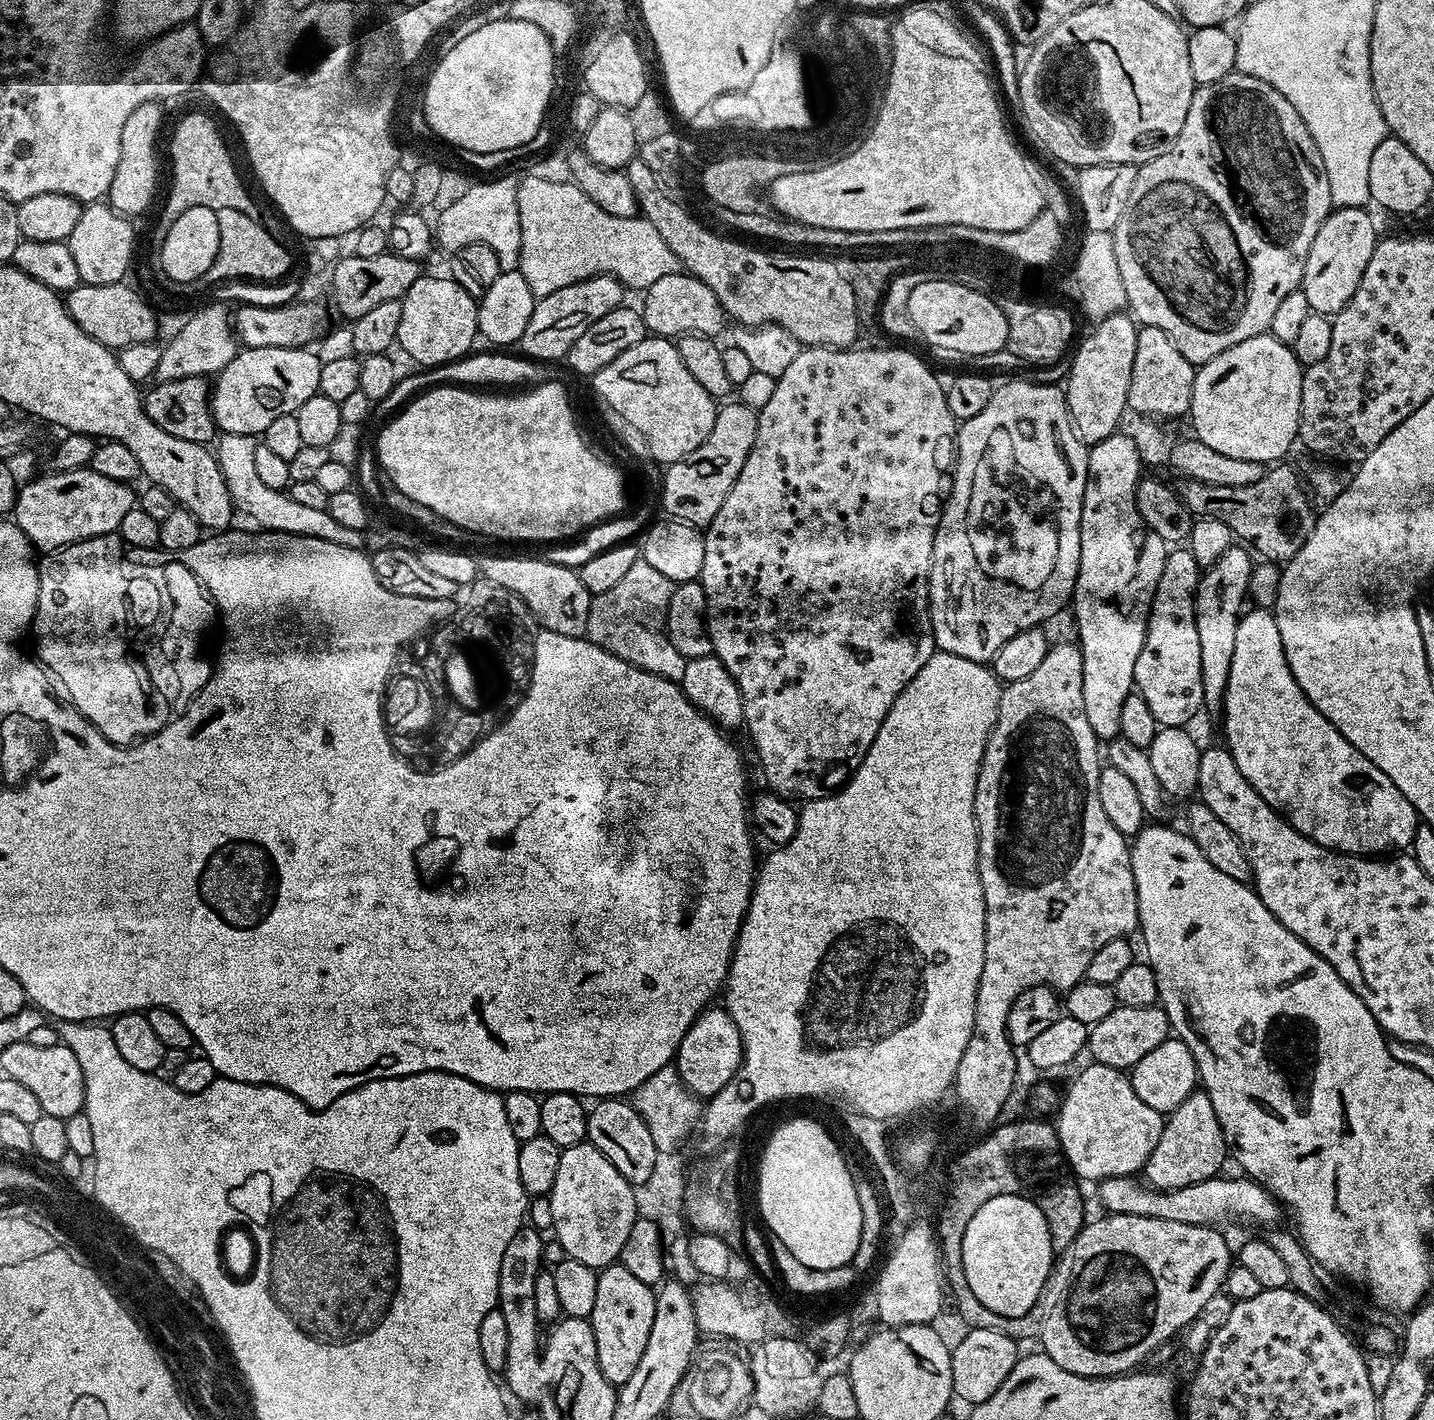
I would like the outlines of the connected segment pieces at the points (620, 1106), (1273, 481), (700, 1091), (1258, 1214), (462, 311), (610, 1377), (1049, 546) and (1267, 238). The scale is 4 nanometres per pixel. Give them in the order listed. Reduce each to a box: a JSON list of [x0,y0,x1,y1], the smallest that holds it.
[[587,1098,660,1184],[1178,466,1318,562],[674,1006,744,1098],[1099,1174,1282,1226],[396,274,478,366],[590,1262,656,1386],[928,378,1088,664],[1111,71,1334,366]]

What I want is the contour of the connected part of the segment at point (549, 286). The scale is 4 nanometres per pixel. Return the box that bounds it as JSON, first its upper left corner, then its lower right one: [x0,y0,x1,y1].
[517,175,682,298]

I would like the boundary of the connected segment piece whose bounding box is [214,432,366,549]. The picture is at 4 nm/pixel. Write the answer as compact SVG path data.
M225 432L214 444L214 455L222 470L222 478L226 478L226 486L232 495L232 507L237 513L245 512L256 523L256 526L269 532L289 532L295 536L313 536L322 538L326 542L338 542L342 546L351 548L363 549L365 547L365 533L341 526L335 518L330 518L328 509L314 510L312 507L293 502L276 504L280 500L281 493L275 488L265 486L258 479L258 466L254 463L254 450L257 443L255 436Z

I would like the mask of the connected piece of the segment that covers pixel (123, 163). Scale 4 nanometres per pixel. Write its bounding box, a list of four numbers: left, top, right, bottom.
[106,103,164,218]

